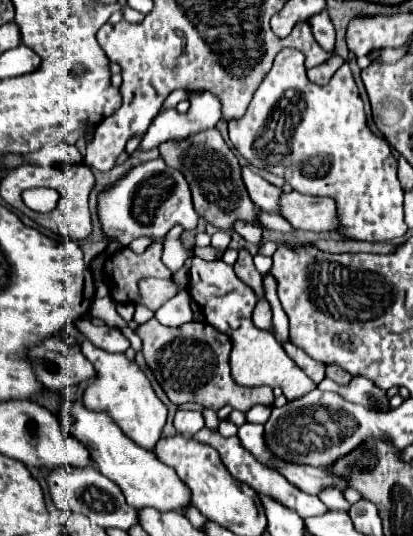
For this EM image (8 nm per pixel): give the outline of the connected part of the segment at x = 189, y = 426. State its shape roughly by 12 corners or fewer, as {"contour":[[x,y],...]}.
{"contour":[[177,410],[177,432],[191,438],[205,426],[203,414]]}

